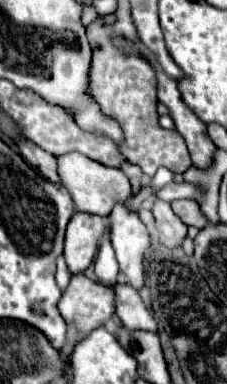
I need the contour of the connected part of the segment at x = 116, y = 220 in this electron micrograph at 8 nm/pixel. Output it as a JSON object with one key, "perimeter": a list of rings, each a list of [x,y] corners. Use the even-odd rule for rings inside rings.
{"perimeter":[[[118,202],[108,214],[108,230],[120,272],[126,276],[126,284],[142,290],[146,280],[146,252],[152,250],[148,228],[140,220],[138,212],[130,210],[130,202]]]}

